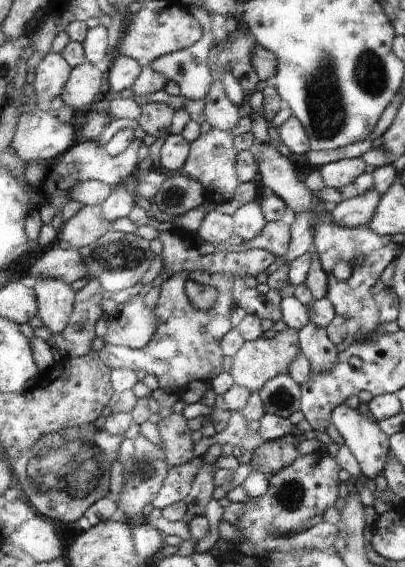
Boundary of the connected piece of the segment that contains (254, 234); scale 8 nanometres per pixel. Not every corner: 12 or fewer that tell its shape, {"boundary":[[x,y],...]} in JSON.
{"boundary":[[261,200],[233,215],[243,242],[257,239],[270,222]]}

